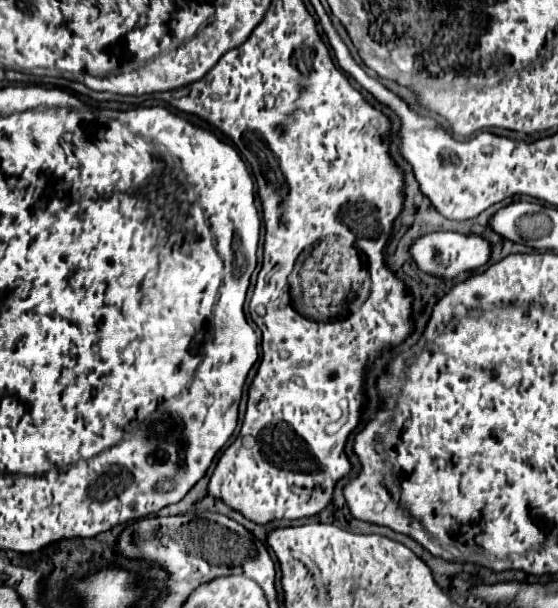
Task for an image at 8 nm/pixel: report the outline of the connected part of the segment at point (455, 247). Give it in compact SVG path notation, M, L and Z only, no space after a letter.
M430 232L426 236L420 236L410 246L410 256L428 274L434 274L440 278L456 278L466 270L476 270L484 266L490 258L490 246L480 236L464 236L458 232Z

